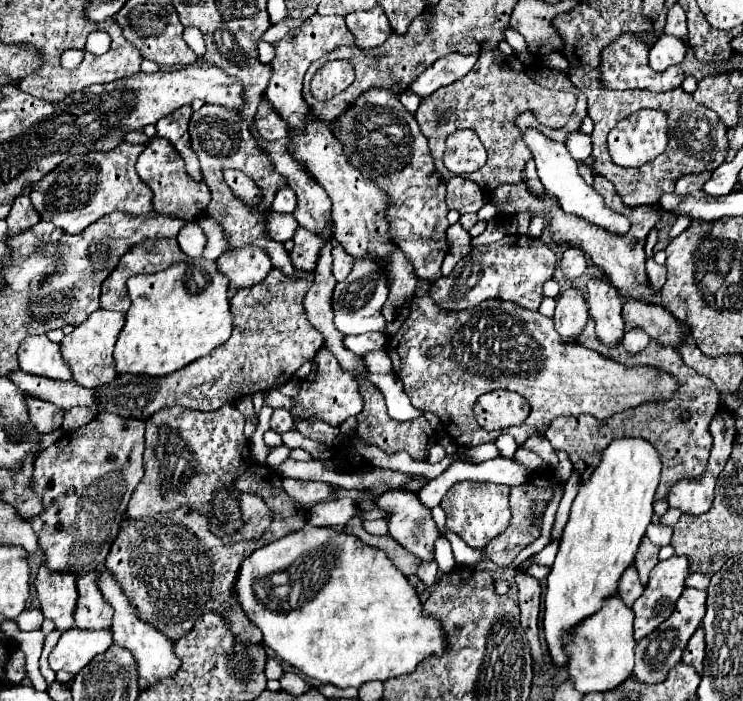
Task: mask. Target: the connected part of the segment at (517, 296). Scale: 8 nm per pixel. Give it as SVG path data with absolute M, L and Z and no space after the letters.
M505 235L491 243L491 251L471 251L463 257L447 277L439 277L431 285L431 299L449 311L471 309L485 299L507 299L515 301L525 309L537 311L543 299L543 283L553 277L557 259L555 253L541 241L527 235Z

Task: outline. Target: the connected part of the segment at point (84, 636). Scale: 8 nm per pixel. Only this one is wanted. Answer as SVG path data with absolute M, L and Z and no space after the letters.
M71 627L61 633L57 645L49 655L49 667L53 671L69 671L79 673L93 657L105 653L113 645L113 633L109 629L91 631Z

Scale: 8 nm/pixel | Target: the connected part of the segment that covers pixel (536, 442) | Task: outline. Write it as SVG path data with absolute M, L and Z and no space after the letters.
M529 437L521 447L537 453L549 467L557 465L557 453L555 453L555 449L549 445L549 441L545 437Z

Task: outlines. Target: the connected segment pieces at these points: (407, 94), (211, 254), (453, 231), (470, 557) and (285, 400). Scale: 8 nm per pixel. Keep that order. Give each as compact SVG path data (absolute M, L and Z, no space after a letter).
M405 89L405 91L401 93L401 103L405 105L405 109L407 109L407 111L415 113L415 111L417 111L417 107L419 107L419 103L421 103L421 97L415 97L409 89Z
M203 215L199 219L199 225L201 225L203 231L207 231L207 247L205 247L203 257L209 259L209 261L215 261L227 249L227 241L223 239L223 233L221 233L223 229L207 215Z
M453 225L451 229L447 229L447 243L449 243L449 247L469 245L471 243L471 235L461 225Z
M445 531L445 537L451 541L451 547L453 547L453 555L457 559L457 565L475 567L475 565L479 565L485 559L483 549L471 549L467 543L463 543L463 539L459 539L451 531Z
M273 389L273 391L263 393L263 401L265 401L265 405L269 405L271 409L275 409L275 407L291 409L291 405L293 405L293 401L291 401L289 397L285 397L283 393L279 393L279 389Z

